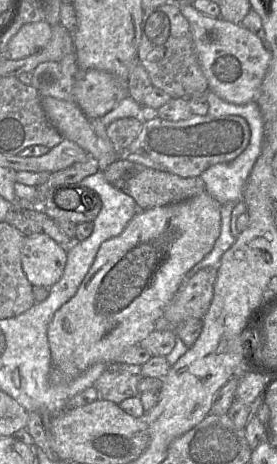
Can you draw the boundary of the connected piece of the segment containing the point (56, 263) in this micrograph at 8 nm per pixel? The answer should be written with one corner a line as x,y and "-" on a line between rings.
44,232
24,237
21,263
32,286
49,288
61,278
67,259
66,250

